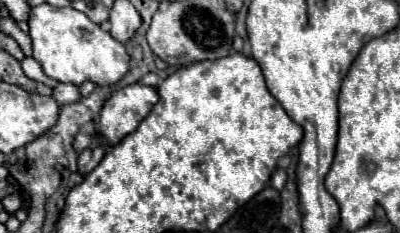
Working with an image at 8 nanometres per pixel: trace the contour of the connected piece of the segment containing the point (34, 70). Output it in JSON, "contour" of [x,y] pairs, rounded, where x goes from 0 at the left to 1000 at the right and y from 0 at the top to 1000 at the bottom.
{"contour":[[[63,249],[58,266],[53,266],[53,283],[58,283],[58,309],[83,343],[93,343],[93,352],[108,352],[108,361],[118,361],[123,378],[138,378],[138,361],[148,361],[143,343],[128,343],[123,326],[113,326],[113,309],[103,300],[103,283],[98,283],[98,266],[88,258],[88,249]]]}

